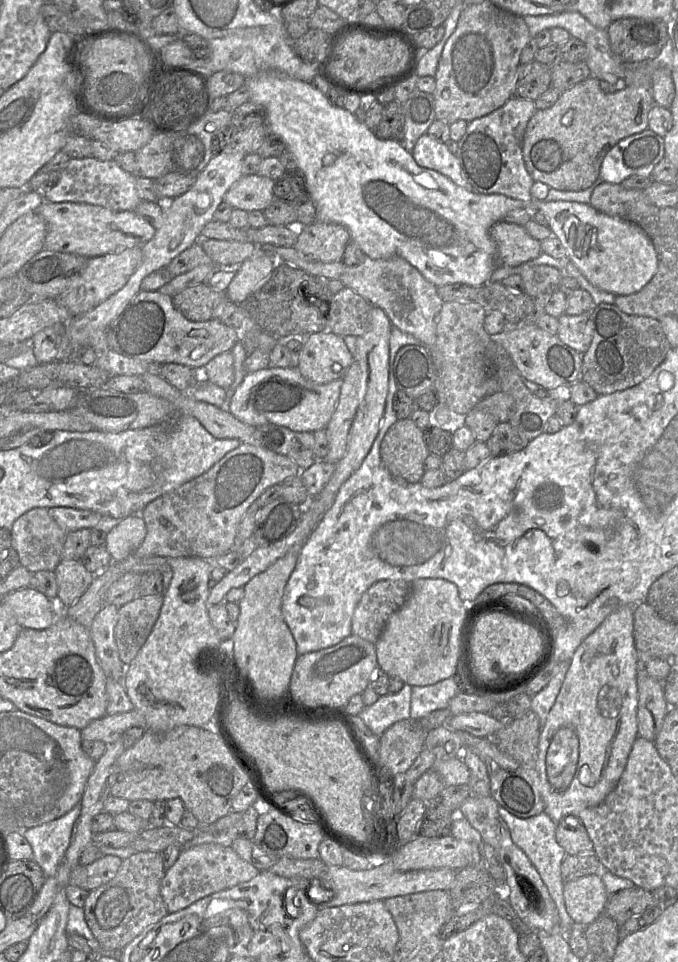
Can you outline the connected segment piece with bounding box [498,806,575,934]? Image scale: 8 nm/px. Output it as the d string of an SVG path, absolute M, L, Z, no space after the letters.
M498 806L498 812L506 823L512 840L527 855L544 884L547 886L549 894L556 905L561 928L565 934L570 933L572 928L575 926L575 922L571 919L565 907L565 882L561 875L561 864L566 856L566 852L556 840L556 824L545 811L527 818L517 817L502 806Z

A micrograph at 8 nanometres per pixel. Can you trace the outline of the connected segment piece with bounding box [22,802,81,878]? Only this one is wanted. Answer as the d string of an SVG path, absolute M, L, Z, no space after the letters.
M79 802L63 816L22 831L32 848L32 859L40 866L46 878L56 873L70 844L73 826L80 811Z

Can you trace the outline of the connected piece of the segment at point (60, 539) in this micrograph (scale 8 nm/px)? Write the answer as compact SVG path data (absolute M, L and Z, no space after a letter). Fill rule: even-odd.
M46 508L32 509L15 520L10 529L13 546L16 549L20 566L31 573L38 571L54 571L61 562L61 554L67 536Z

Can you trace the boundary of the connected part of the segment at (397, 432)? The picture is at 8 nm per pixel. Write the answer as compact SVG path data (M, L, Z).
M398 419L380 445L380 458L391 477L402 485L420 482L429 451L422 430L408 419Z

